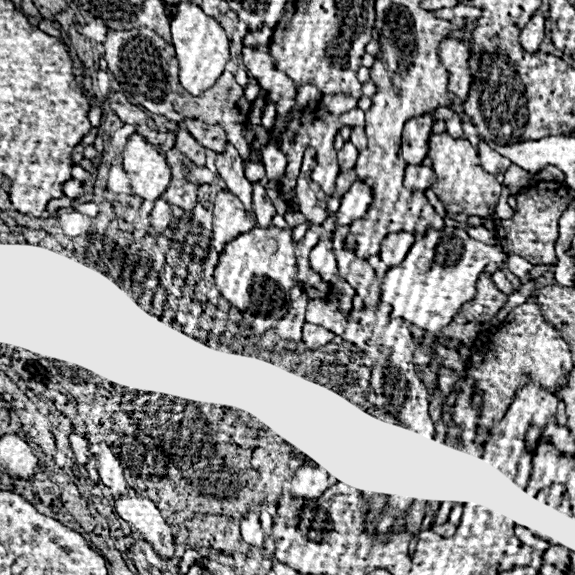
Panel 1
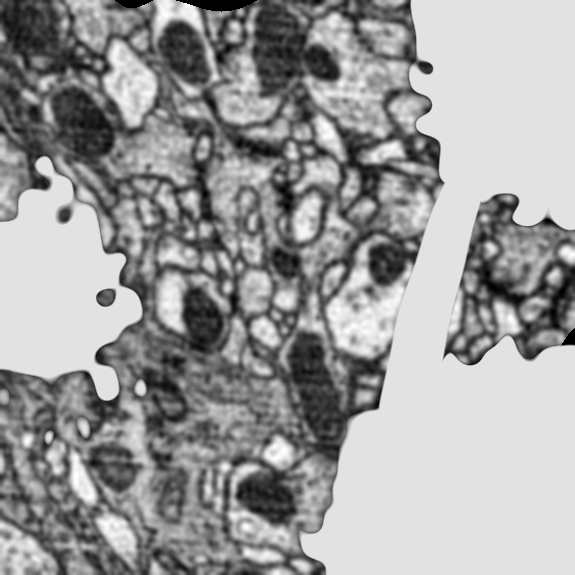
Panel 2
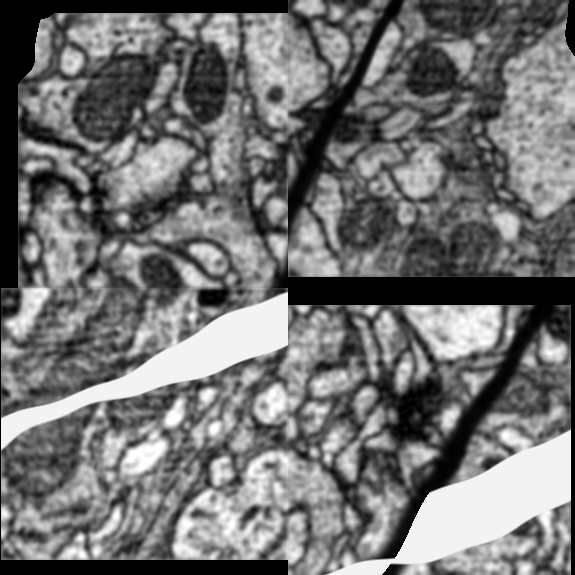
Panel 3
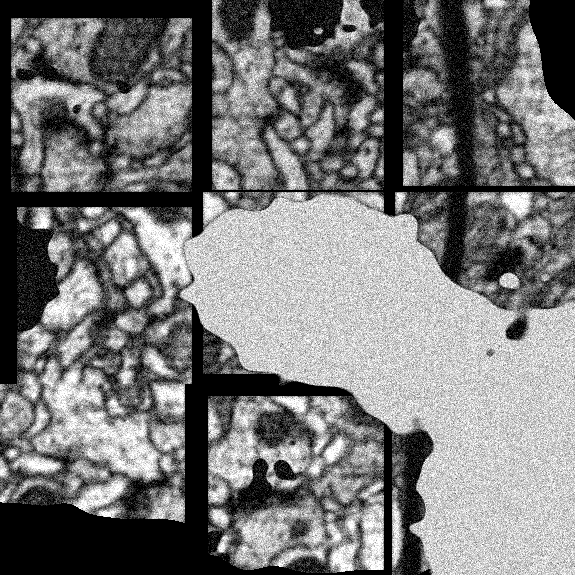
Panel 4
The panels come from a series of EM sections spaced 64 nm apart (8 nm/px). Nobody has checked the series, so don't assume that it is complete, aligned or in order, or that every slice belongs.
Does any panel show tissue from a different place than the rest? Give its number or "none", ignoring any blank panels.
none

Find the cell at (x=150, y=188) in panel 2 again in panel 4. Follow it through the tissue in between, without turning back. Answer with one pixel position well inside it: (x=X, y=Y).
(x=419, y=83)

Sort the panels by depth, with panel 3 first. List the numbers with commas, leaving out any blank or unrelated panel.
3, 4, 1, 2

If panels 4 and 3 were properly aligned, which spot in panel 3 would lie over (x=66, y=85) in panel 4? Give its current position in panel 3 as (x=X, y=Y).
(x=49, y=142)

